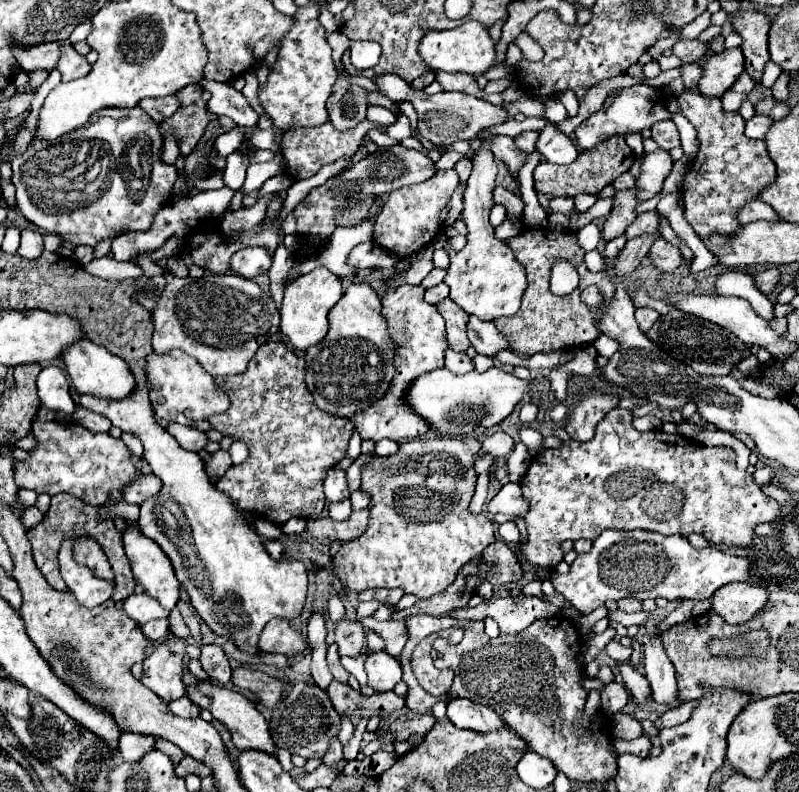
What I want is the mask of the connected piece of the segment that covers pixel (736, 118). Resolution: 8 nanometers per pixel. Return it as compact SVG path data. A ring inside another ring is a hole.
M684 91L676 97L676 101L682 109L682 115L694 125L696 135L698 135L698 143L700 143L698 153L688 163L688 169L686 169L684 181L682 181L684 219L694 227L694 231L698 233L700 239L706 239L708 235L714 235L714 233L730 235L740 227L740 221L736 217L738 209L742 205L746 205L748 201L756 199L760 189L764 189L766 185L772 183L772 179L776 177L776 165L768 157L764 141L748 139L744 135L744 119L740 117L740 113L728 113L722 109L720 97L708 97L708 95L702 95L698 91Z

